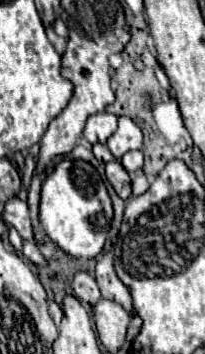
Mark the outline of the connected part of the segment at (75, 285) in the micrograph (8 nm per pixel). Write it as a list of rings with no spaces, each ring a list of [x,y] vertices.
[[[77,273],[73,277],[73,283],[71,283],[71,289],[73,289],[73,295],[85,303],[85,305],[95,305],[99,299],[101,299],[101,293],[99,293],[99,287],[97,287],[97,281],[95,277],[91,277],[89,273]]]

